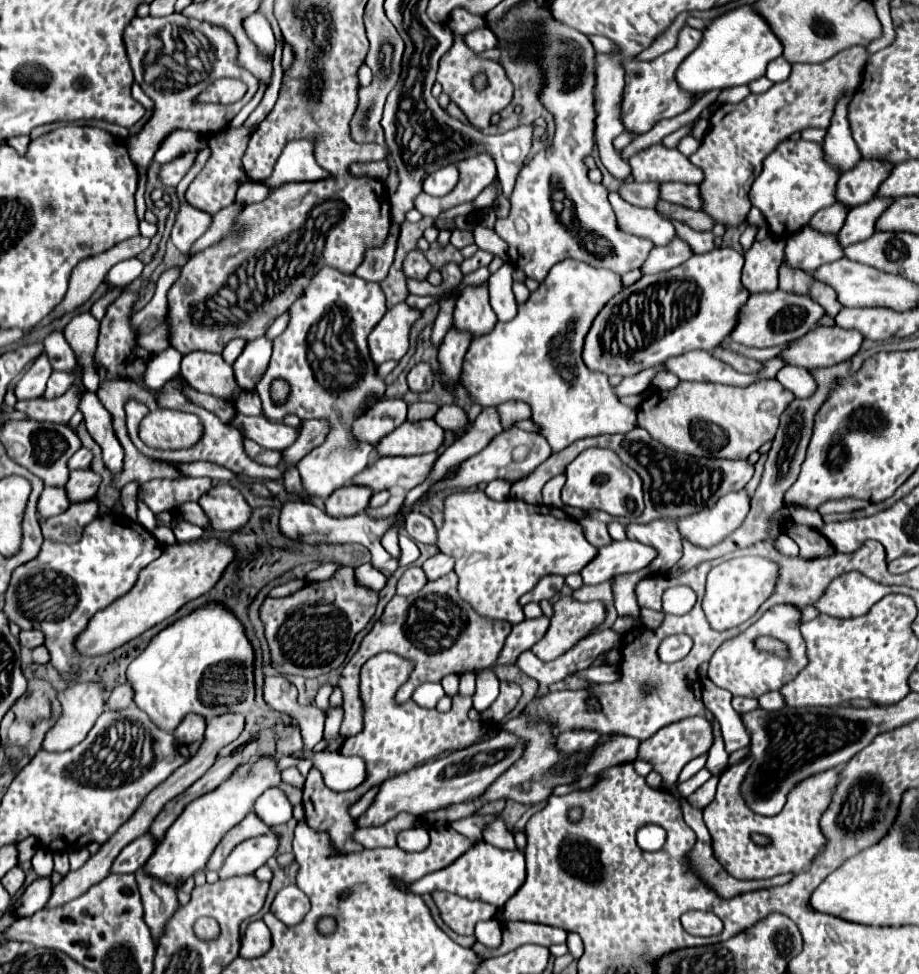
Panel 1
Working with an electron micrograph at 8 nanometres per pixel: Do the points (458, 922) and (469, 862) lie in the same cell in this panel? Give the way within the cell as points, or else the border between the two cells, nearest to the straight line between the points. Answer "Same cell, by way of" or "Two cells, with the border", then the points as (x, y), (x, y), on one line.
Two cells, with the border (431, 893), (436, 891), (450, 892), (469, 900), (488, 902), (498, 909)

